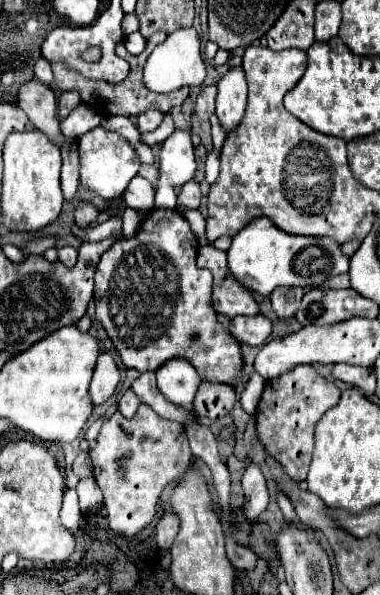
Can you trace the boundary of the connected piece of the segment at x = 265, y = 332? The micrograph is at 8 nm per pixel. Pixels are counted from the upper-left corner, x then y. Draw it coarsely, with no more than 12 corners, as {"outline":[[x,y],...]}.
{"outline":[[263,314],[231,318],[229,332],[241,344],[259,346],[271,334]]}

